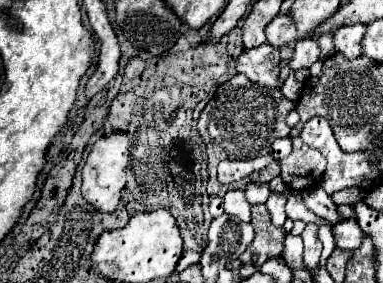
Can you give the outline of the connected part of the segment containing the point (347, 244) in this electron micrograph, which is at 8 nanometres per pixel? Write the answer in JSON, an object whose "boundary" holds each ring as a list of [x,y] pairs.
{"boundary":[[[343,220],[333,228],[333,236],[335,236],[335,244],[343,250],[355,250],[357,246],[361,246],[363,242],[363,230],[359,228],[359,224],[355,220]]]}

